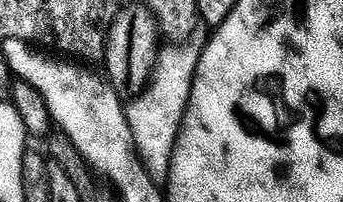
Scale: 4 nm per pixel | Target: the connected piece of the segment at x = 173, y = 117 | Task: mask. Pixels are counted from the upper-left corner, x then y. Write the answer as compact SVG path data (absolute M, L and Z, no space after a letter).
M195 42L168 43L158 55L150 82L138 95L138 102L131 110L131 125L134 143L145 149L153 149L165 156L172 155L177 146L178 132L189 106L190 94L193 91L193 80L201 61L202 47Z

